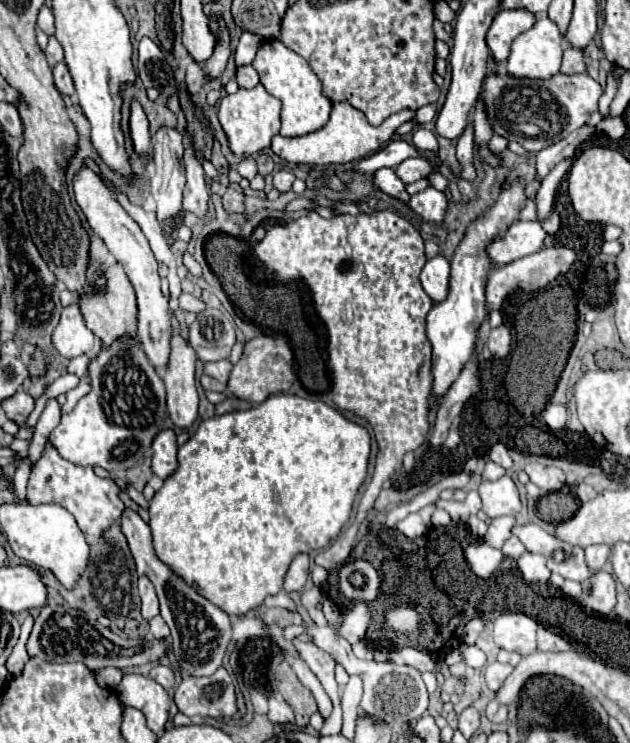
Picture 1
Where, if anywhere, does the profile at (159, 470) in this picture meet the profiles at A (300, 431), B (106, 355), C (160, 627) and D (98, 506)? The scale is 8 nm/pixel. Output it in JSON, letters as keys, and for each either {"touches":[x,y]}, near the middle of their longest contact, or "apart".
{"A":{"touches":[177,465]},"B":{"touches":[154,438]},"C":"apart","D":"apart"}

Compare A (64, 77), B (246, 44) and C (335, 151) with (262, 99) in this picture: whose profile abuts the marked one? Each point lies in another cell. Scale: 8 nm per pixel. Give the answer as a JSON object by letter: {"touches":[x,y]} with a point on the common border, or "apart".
{"A":"apart","B":"apart","C":{"touches":[272,138]}}

